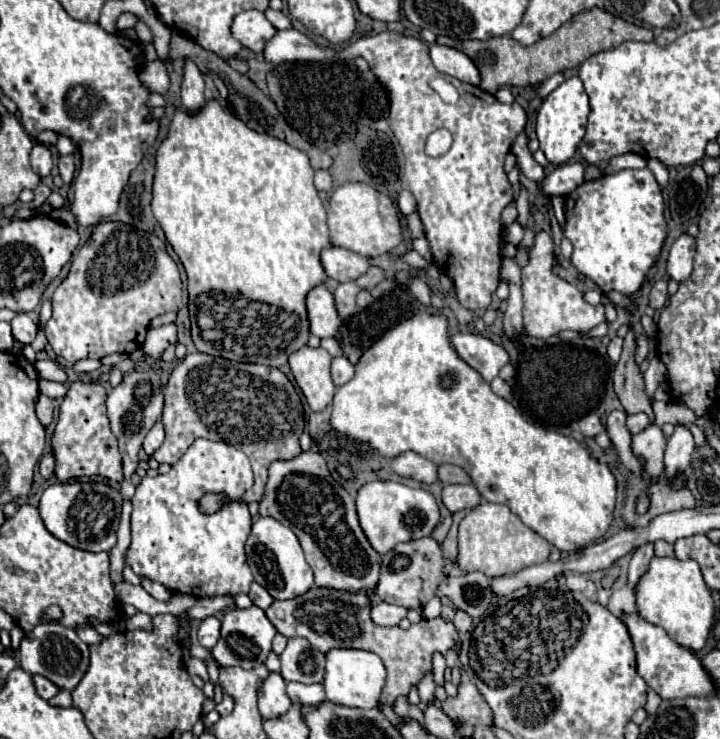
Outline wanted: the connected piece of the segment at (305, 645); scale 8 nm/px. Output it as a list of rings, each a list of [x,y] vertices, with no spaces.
[[[289,638],[287,648],[279,656],[281,676],[287,682],[315,684],[323,682],[325,674],[325,654],[315,650],[305,638]]]

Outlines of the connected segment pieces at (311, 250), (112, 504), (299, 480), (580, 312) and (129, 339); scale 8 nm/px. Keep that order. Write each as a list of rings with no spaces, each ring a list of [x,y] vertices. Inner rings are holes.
[[[217,100],[205,102],[203,108],[195,114],[189,114],[183,108],[177,108],[171,118],[169,134],[161,142],[161,146],[157,148],[157,154],[155,154],[155,178],[153,178],[151,208],[153,208],[157,222],[163,228],[169,244],[173,246],[175,254],[183,262],[185,272],[189,276],[191,334],[193,334],[193,342],[195,342],[197,350],[203,354],[221,356],[221,358],[235,360],[235,362],[261,362],[261,364],[275,366],[275,368],[281,368],[283,364],[287,364],[289,354],[307,344],[309,322],[307,322],[307,312],[305,312],[305,292],[309,292],[309,288],[315,288],[317,284],[323,284],[327,280],[325,270],[321,268],[319,252],[321,252],[321,248],[331,246],[329,232],[327,232],[327,212],[325,212],[325,208],[319,200],[319,194],[313,186],[313,168],[309,166],[307,154],[289,146],[287,142],[283,142],[279,138],[251,130],[243,120],[225,112]],[[207,292],[223,292],[225,294],[225,308],[223,308],[225,328],[223,328],[223,324],[217,324],[217,294],[207,294]]]
[[[59,482],[43,490],[39,512],[45,528],[61,542],[87,550],[87,552],[109,552],[117,544],[117,526],[121,518],[121,492],[103,482]]]
[[[301,452],[299,456],[291,460],[275,460],[269,466],[269,482],[265,488],[265,498],[259,502],[259,516],[271,516],[293,530],[293,534],[299,538],[301,548],[305,552],[305,558],[309,566],[315,572],[315,586],[317,588],[329,588],[329,590],[343,590],[343,592],[371,592],[379,582],[379,568],[381,568],[381,554],[373,550],[369,540],[365,538],[357,512],[355,502],[349,496],[349,492],[337,484],[327,470],[325,458],[319,452]],[[307,504],[321,504],[321,514],[313,518],[313,522],[307,522]]]
[[[537,232],[535,246],[529,254],[527,264],[523,266],[523,332],[535,338],[551,338],[561,330],[591,330],[597,324],[605,322],[603,306],[591,306],[583,300],[583,294],[569,284],[567,280],[559,278],[553,272],[555,262],[555,244],[549,232]]]
[[[101,222],[93,228],[89,238],[95,254],[91,262],[71,262],[67,278],[53,292],[53,316],[45,326],[47,340],[57,356],[75,364],[83,358],[101,360],[107,354],[131,354],[143,346],[149,322],[165,312],[179,310],[181,304],[181,278],[175,260],[167,254],[165,244],[143,230],[121,222]]]

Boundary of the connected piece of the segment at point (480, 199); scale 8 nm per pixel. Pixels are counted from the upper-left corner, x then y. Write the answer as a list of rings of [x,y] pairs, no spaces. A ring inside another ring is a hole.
[[[295,28],[279,30],[265,46],[263,56],[273,64],[289,60],[353,60],[359,56],[367,60],[371,72],[387,88],[391,98],[389,128],[405,154],[403,188],[413,192],[417,200],[417,212],[425,226],[433,260],[441,272],[453,278],[461,306],[473,312],[485,310],[499,284],[503,242],[501,210],[513,202],[513,188],[503,170],[503,160],[515,136],[525,128],[525,110],[517,102],[503,104],[475,86],[467,84],[465,88],[457,78],[447,80],[459,90],[459,100],[455,104],[445,104],[429,86],[429,80],[441,74],[429,60],[427,44],[417,36],[405,36],[391,30],[363,36],[339,50],[321,48]],[[437,128],[447,128],[453,136],[447,162],[445,156],[429,158],[425,154],[425,140]]]

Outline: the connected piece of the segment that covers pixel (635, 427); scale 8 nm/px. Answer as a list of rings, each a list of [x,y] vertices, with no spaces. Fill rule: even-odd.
[[[635,414],[635,416],[629,416],[627,418],[627,428],[631,434],[637,434],[641,430],[645,430],[649,426],[649,420],[645,414]]]

